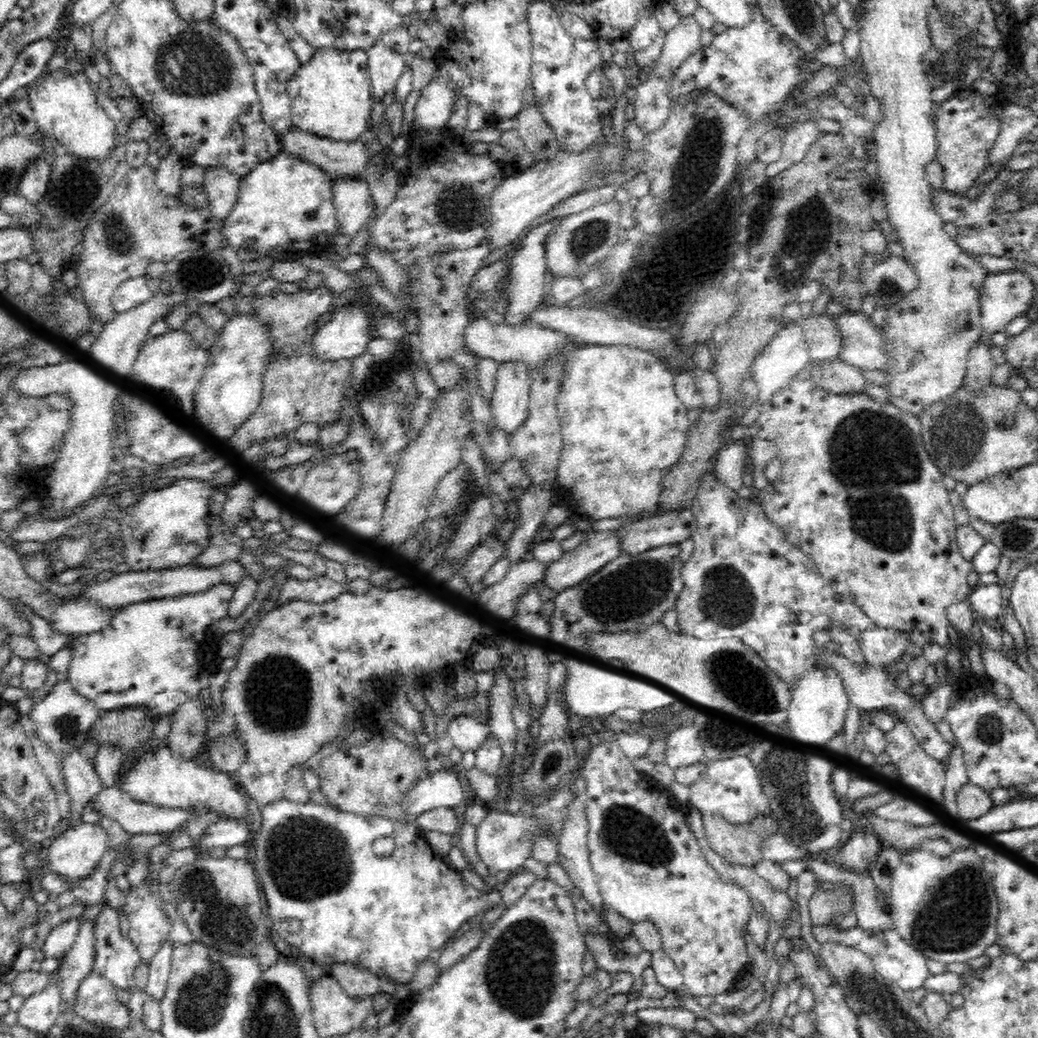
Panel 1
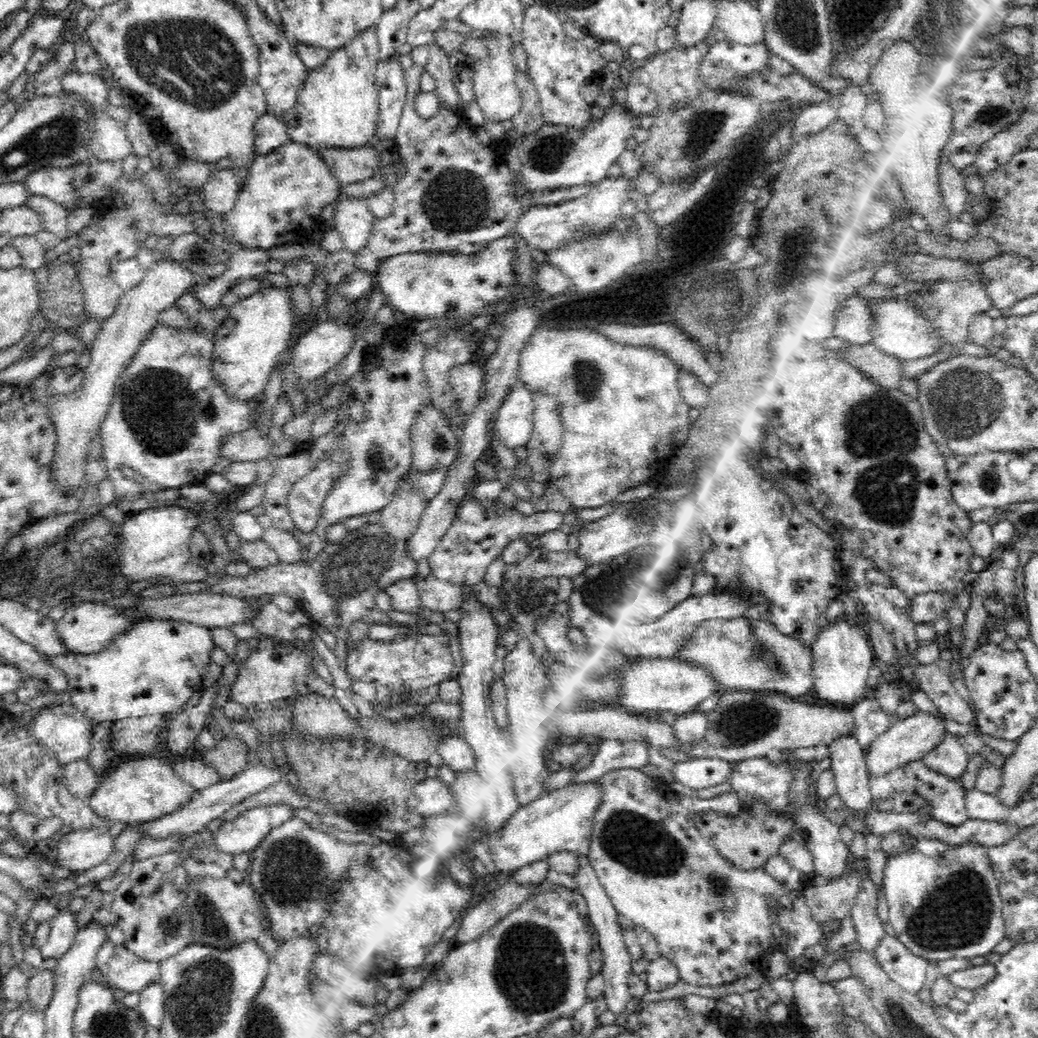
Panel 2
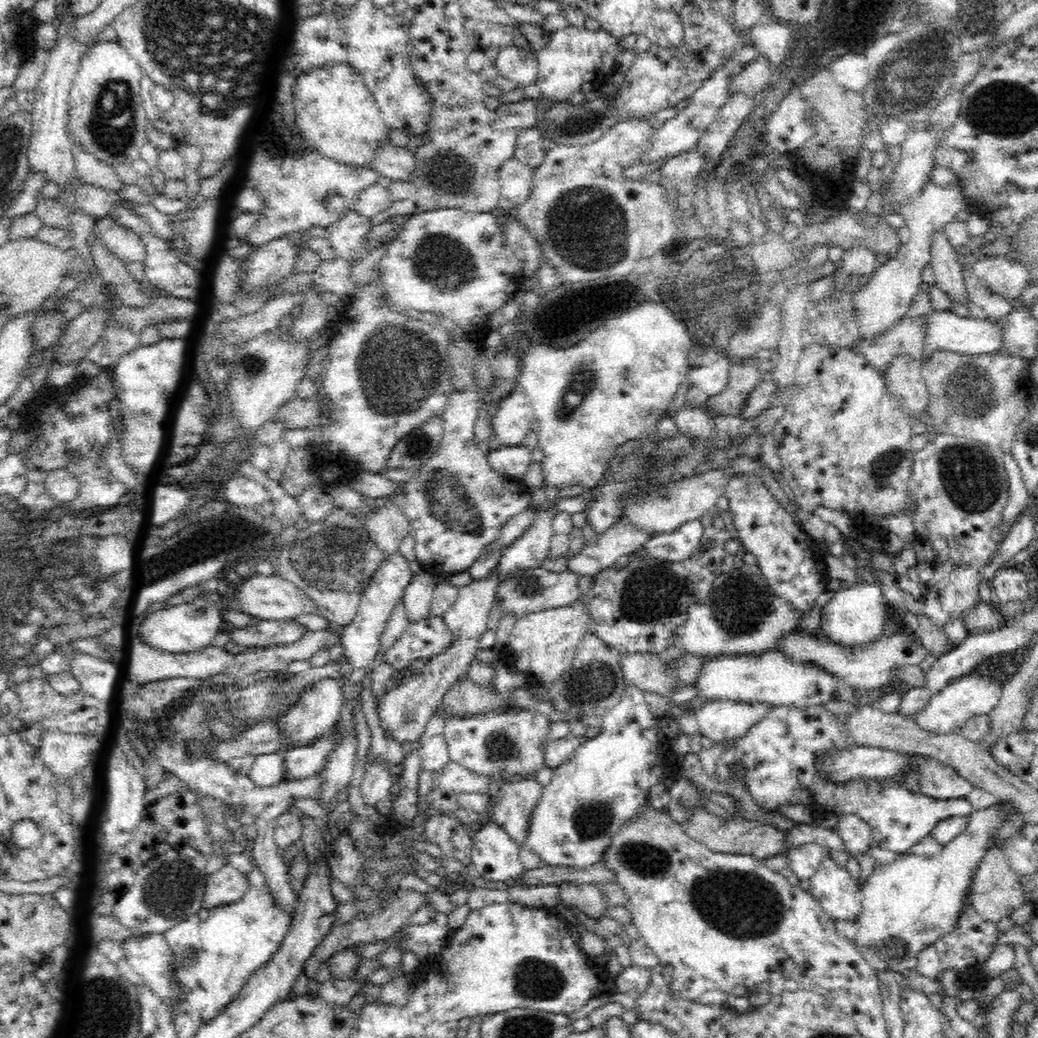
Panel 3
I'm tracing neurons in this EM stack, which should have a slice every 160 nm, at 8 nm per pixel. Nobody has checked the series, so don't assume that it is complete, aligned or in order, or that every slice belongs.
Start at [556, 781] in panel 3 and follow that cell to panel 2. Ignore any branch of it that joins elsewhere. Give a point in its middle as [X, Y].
[562, 820]

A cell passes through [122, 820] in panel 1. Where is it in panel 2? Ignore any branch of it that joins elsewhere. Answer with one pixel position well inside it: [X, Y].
[213, 802]

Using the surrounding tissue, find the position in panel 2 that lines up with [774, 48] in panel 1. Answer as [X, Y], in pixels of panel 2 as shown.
[770, 54]

